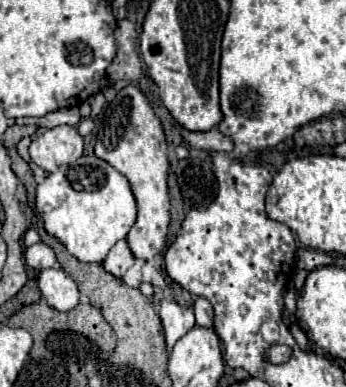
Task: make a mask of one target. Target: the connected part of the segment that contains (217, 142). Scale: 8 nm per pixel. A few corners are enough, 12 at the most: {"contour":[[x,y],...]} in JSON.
{"contour":[[218,128],[186,132],[186,142],[200,150],[230,152],[234,142]]}

